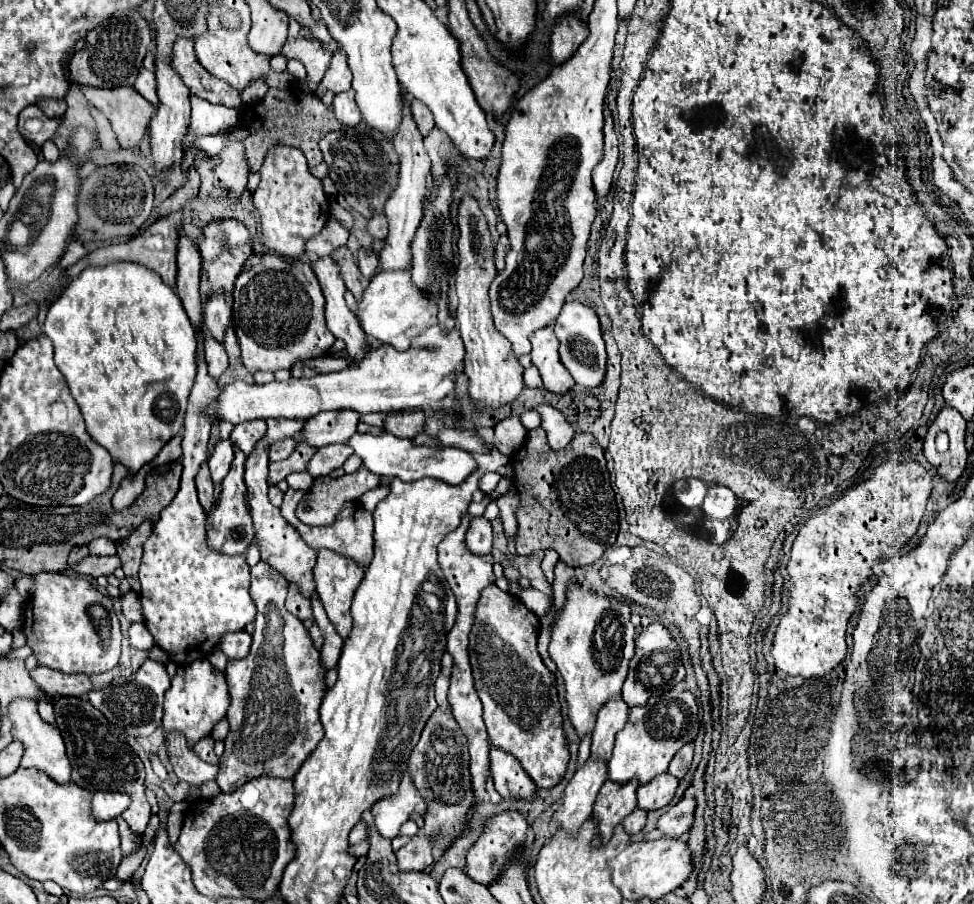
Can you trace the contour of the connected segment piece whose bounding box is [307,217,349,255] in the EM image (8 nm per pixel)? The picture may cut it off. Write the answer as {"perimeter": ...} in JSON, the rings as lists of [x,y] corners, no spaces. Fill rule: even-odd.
{"perimeter":[[[331,217],[323,231],[311,237],[311,241],[307,241],[307,251],[313,251],[317,255],[331,255],[333,251],[347,243],[347,237],[349,233],[345,231],[345,227],[335,217]]]}

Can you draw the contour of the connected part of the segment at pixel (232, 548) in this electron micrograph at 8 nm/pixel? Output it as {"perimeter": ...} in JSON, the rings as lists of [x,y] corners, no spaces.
{"perimeter":[[[233,445],[235,449],[235,459],[233,459],[233,465],[227,473],[227,477],[223,479],[221,487],[221,495],[219,495],[219,501],[213,505],[211,513],[207,513],[207,545],[209,549],[213,551],[219,551],[223,555],[241,555],[241,553],[247,553],[249,545],[253,543],[255,539],[255,531],[253,531],[253,523],[251,523],[251,515],[243,503],[243,497],[247,493],[245,489],[245,481],[243,481],[243,465],[245,465],[245,453]]]}

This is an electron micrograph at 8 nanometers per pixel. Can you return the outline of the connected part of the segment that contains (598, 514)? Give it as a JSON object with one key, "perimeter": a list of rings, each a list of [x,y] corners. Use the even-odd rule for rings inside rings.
{"perimeter":[[[533,429],[527,433],[525,445],[515,453],[513,457],[513,469],[515,469],[515,489],[519,491],[521,507],[517,511],[519,521],[519,533],[517,533],[517,553],[529,555],[531,551],[545,551],[555,549],[559,557],[569,567],[585,567],[597,561],[613,543],[619,531],[619,517],[617,517],[617,503],[615,493],[609,483],[609,471],[603,457],[603,449],[595,441],[591,433],[577,433],[575,439],[569,443],[567,449],[553,451],[547,445],[545,431]]]}

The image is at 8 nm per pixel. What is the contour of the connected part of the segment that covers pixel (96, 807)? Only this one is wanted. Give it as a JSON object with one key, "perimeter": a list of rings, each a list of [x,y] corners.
{"perimeter":[[[97,791],[93,795],[93,815],[103,821],[119,817],[129,805],[131,805],[131,797],[127,793]]]}

